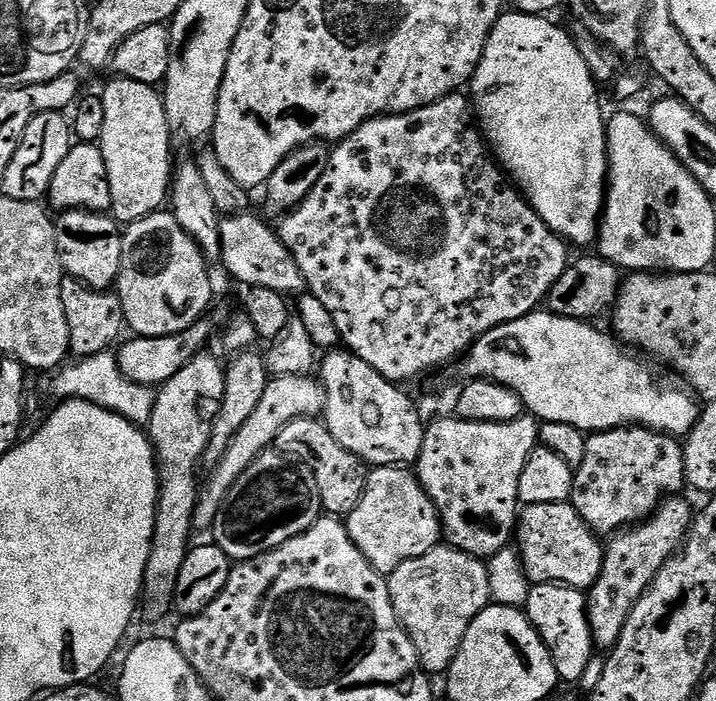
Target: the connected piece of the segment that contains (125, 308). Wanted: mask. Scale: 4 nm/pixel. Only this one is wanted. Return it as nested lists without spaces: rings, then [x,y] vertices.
[[[161,210],[125,227],[122,270],[115,283],[125,325],[136,336],[168,337],[196,324],[212,302],[214,288],[208,261],[177,218]]]

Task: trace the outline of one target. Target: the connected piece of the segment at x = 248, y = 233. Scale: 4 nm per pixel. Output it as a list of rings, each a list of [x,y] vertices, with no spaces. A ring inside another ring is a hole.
[[[253,214],[243,216],[226,216],[220,222],[220,260],[224,268],[237,280],[248,288],[266,286],[266,290],[274,290],[285,294],[300,294],[306,285],[302,270],[298,270],[298,262],[286,250],[279,235],[272,232]]]

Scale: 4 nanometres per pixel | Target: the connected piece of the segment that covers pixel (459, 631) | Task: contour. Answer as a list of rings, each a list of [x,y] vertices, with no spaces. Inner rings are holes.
[[[437,546],[422,554],[422,558],[410,558],[410,562],[402,562],[398,570],[387,573],[386,579],[394,614],[414,642],[414,650],[418,650],[420,665],[429,674],[447,673],[458,654],[458,646],[462,646],[462,638],[466,638],[466,630],[470,630],[470,622],[474,622],[474,618],[478,618],[478,614],[490,603],[487,563],[481,557],[471,556],[457,548]]]

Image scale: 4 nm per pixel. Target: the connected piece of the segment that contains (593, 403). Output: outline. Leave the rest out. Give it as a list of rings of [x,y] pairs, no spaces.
[[[537,310],[514,322],[506,322],[482,334],[473,348],[468,349],[462,360],[465,377],[506,386],[522,398],[525,409],[537,421],[566,422],[566,426],[574,426],[585,434],[625,426],[643,426],[677,438],[688,435],[700,413],[699,403],[688,386],[676,378],[656,378],[651,368],[644,364],[646,362],[633,355],[615,335],[607,336],[590,325],[583,319],[555,316],[547,310]]]

